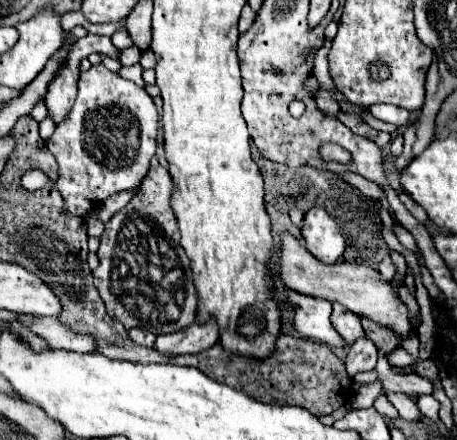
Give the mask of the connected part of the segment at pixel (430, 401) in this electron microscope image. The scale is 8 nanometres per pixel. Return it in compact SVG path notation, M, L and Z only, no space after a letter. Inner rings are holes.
M430 394L430 396L418 396L418 408L420 408L420 412L426 416L426 418L430 418L430 420L434 420L434 422L438 422L440 418L438 418L438 408L440 408L440 404L438 404L438 400Z

